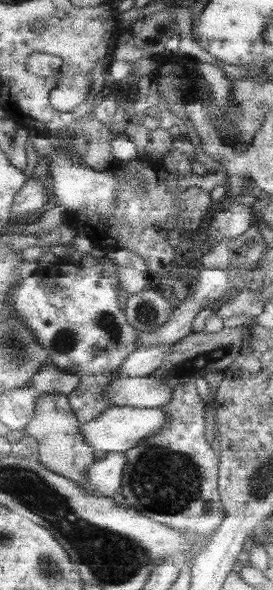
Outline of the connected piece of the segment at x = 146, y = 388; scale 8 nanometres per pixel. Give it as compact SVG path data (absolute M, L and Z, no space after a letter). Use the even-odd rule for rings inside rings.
M153 376L117 379L109 385L104 397L112 407L137 407L158 409L167 406L174 399L174 390L167 381Z

